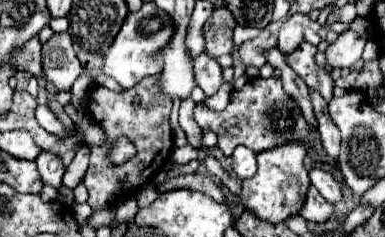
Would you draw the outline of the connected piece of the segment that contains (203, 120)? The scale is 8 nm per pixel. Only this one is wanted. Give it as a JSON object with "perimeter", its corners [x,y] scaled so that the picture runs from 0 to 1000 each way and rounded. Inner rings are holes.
{"perimeter":[[[709,321],[704,329],[652,329],[631,380],[600,388],[600,422],[579,473],[558,473],[558,464],[532,456],[527,439],[512,439],[506,506],[522,540],[543,540],[564,565],[564,624],[584,658],[600,658],[618,616],[639,616],[662,641],[688,641],[699,624],[714,624],[714,608],[740,608],[751,591],[782,591],[787,608],[813,608],[813,624],[823,624],[829,675],[839,692],[855,692],[865,709],[865,751],[891,776],[891,743],[886,743],[875,692],[865,692],[865,675],[855,675],[855,658],[844,658],[844,641],[834,633],[829,557],[818,540],[797,532],[803,515],[782,489],[782,464],[771,456],[771,439],[761,439],[761,422],[751,422],[751,405],[740,405],[740,380],[730,371],[725,329],[709,329]],[[735,456],[751,456],[745,481],[730,481]]]}

